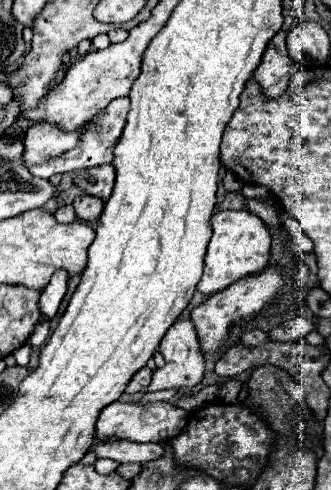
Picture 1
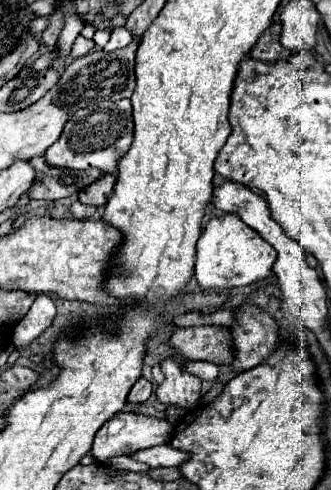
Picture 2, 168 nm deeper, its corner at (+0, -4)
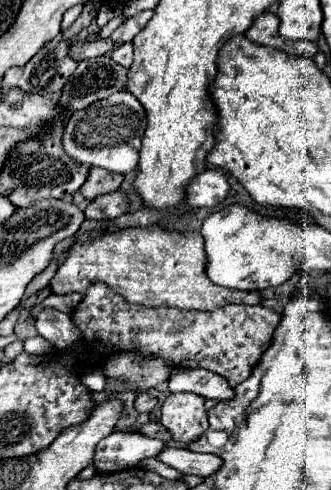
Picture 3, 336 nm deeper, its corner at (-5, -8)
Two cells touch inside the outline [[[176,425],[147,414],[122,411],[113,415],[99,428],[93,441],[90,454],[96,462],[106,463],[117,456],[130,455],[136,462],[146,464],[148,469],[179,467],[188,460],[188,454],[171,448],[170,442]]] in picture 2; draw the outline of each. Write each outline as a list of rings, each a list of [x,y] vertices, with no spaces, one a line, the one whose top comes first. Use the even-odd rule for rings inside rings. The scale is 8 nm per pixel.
[[[122,411],[113,415],[99,428],[93,441],[90,454],[96,462],[106,463],[111,458],[117,456],[131,455],[137,450],[150,448],[150,446],[160,446],[170,442],[174,435],[176,425],[160,420],[147,414],[137,414],[136,412]]]
[[[171,445],[150,446],[130,455],[136,462],[146,464],[148,469],[179,467],[188,460],[188,454],[171,448]]]

